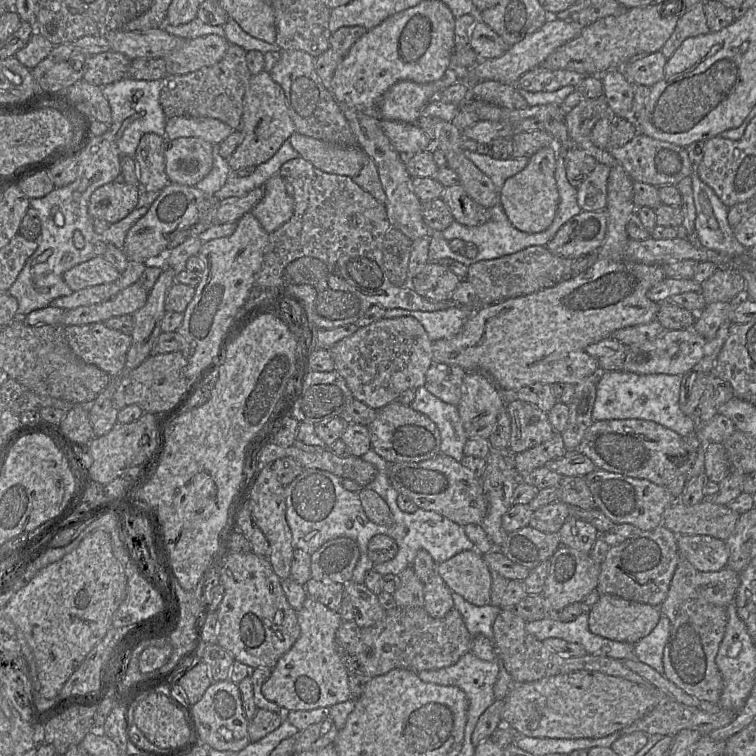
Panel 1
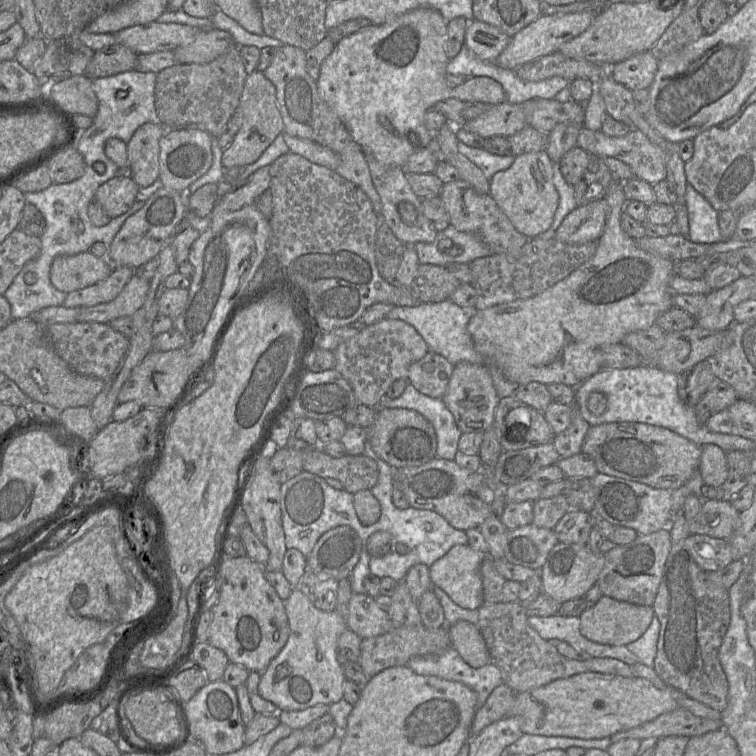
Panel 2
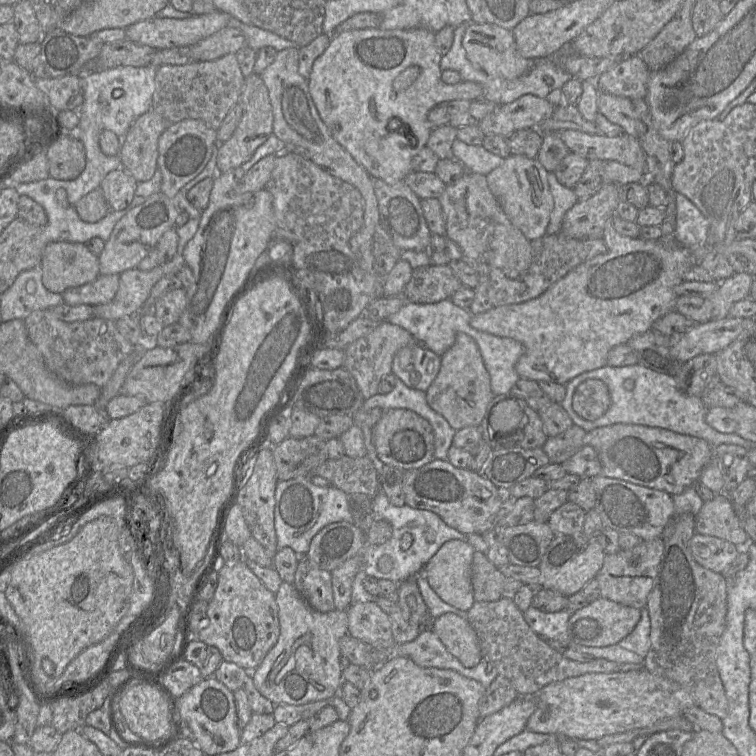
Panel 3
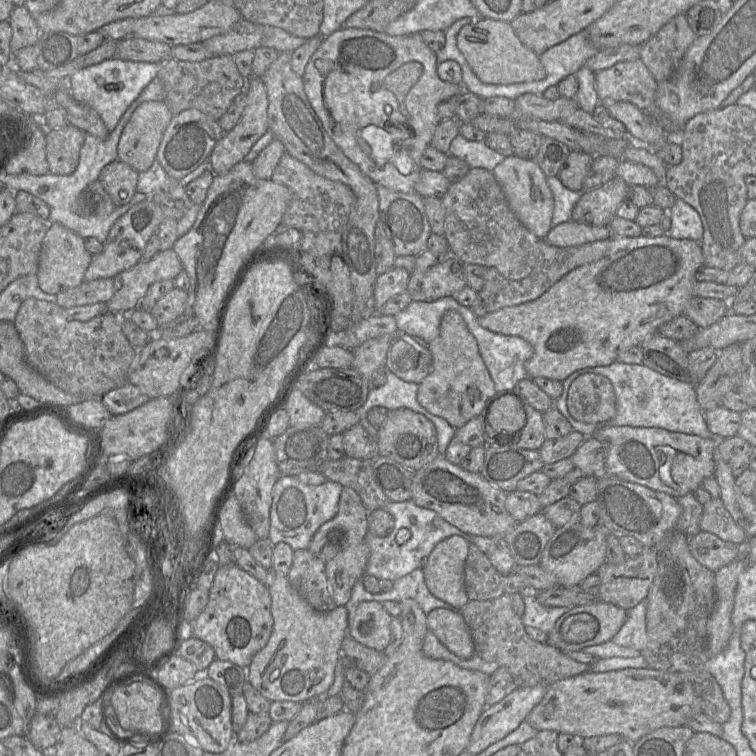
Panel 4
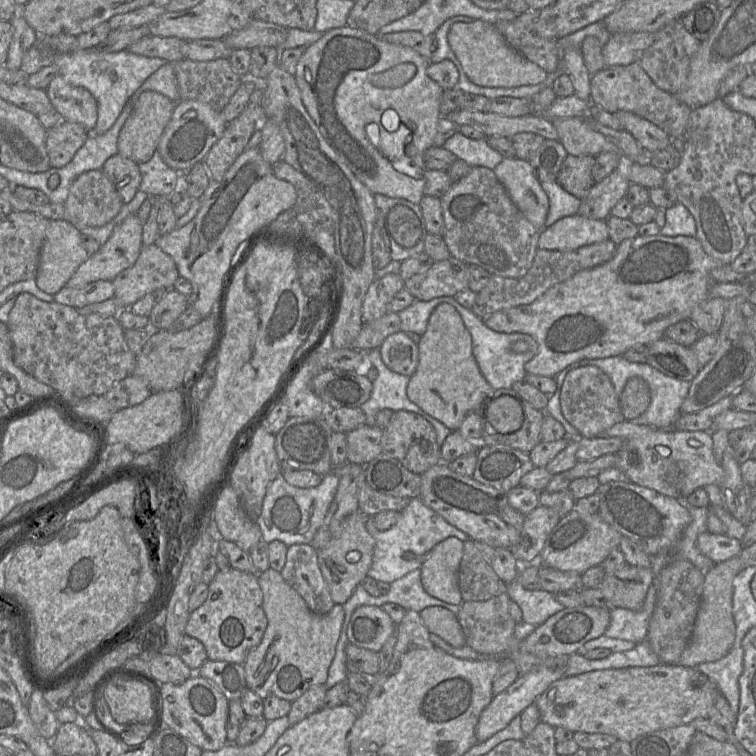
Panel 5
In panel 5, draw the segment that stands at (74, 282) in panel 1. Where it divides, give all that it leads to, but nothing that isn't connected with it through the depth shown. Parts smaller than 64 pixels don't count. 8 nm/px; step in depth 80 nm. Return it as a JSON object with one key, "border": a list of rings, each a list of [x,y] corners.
{"border":[[[49,220],[41,246],[35,281],[40,290],[55,295],[66,286],[77,268],[89,257],[81,232],[65,220]]]}

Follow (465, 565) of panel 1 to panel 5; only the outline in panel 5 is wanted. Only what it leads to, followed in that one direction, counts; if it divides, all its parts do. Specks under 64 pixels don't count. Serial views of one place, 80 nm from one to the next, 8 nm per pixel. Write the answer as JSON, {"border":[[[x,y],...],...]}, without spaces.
{"border":[[[451,536],[436,544],[425,556],[421,566],[421,583],[432,597],[450,604],[461,605],[458,570],[464,543]]]}

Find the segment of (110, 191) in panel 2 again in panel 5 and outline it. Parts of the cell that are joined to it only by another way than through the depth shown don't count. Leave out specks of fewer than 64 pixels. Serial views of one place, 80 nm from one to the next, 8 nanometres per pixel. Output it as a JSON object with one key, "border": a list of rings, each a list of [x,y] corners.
{"border":[[[117,153],[105,161],[101,170],[113,183],[124,204],[134,198],[141,182],[136,162]]]}

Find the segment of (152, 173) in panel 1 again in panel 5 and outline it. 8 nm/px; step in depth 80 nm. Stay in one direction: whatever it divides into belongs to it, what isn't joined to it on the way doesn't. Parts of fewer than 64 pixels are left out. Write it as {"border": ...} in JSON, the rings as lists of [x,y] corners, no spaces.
{"border":[[[144,91],[140,94],[133,110],[118,136],[118,153],[137,164],[149,161],[156,151],[162,134],[170,121],[175,103],[156,91]]]}

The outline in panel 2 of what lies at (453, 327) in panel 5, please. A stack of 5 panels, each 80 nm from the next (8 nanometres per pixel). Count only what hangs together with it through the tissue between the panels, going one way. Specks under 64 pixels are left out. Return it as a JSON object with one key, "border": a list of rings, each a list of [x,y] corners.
{"border":[[[468,362],[456,364],[442,400],[454,416],[462,433],[484,433],[490,429],[494,424],[495,410],[500,398],[493,386],[487,362],[485,364]]]}

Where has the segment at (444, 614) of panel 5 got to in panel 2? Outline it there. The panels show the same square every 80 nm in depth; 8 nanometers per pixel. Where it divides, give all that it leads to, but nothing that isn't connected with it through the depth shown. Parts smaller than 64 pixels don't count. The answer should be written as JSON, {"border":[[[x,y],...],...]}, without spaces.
{"border":[[[460,620],[447,627],[451,647],[469,666],[480,668],[491,661],[485,640],[476,625]]]}

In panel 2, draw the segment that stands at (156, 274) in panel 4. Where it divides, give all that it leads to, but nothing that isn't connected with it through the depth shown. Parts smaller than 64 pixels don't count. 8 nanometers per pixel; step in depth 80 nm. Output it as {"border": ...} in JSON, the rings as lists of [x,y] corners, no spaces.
{"border":[[[134,274],[111,302],[81,307],[77,322],[110,323],[120,317],[132,317],[144,304],[149,288],[150,281]]]}

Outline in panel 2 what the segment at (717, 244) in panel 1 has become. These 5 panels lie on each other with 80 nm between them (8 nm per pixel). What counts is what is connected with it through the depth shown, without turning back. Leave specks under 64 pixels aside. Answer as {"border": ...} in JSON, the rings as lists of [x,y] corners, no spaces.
{"border":[[[687,184],[685,206],[688,213],[688,240],[713,244],[724,240],[719,228],[719,212],[691,185]]]}

